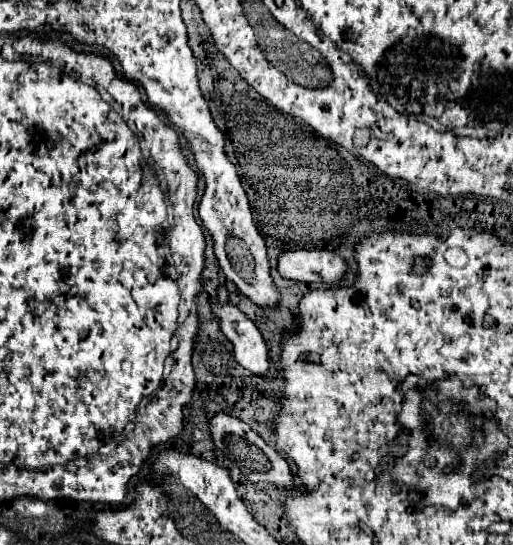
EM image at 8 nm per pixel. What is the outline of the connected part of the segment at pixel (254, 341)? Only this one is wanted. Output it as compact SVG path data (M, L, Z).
M212 299L210 307L220 321L222 333L234 345L236 361L244 369L248 369L252 375L266 377L268 375L268 347L258 327L232 303L222 305L216 299Z

